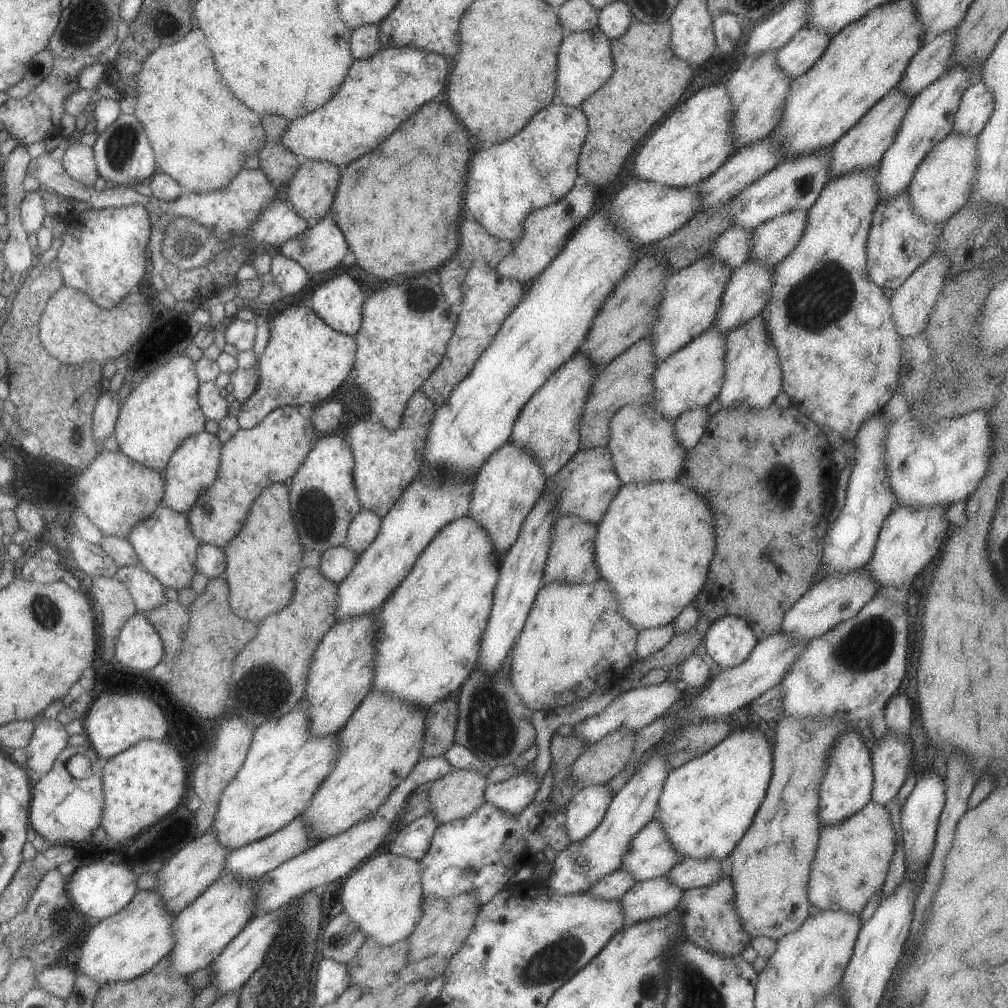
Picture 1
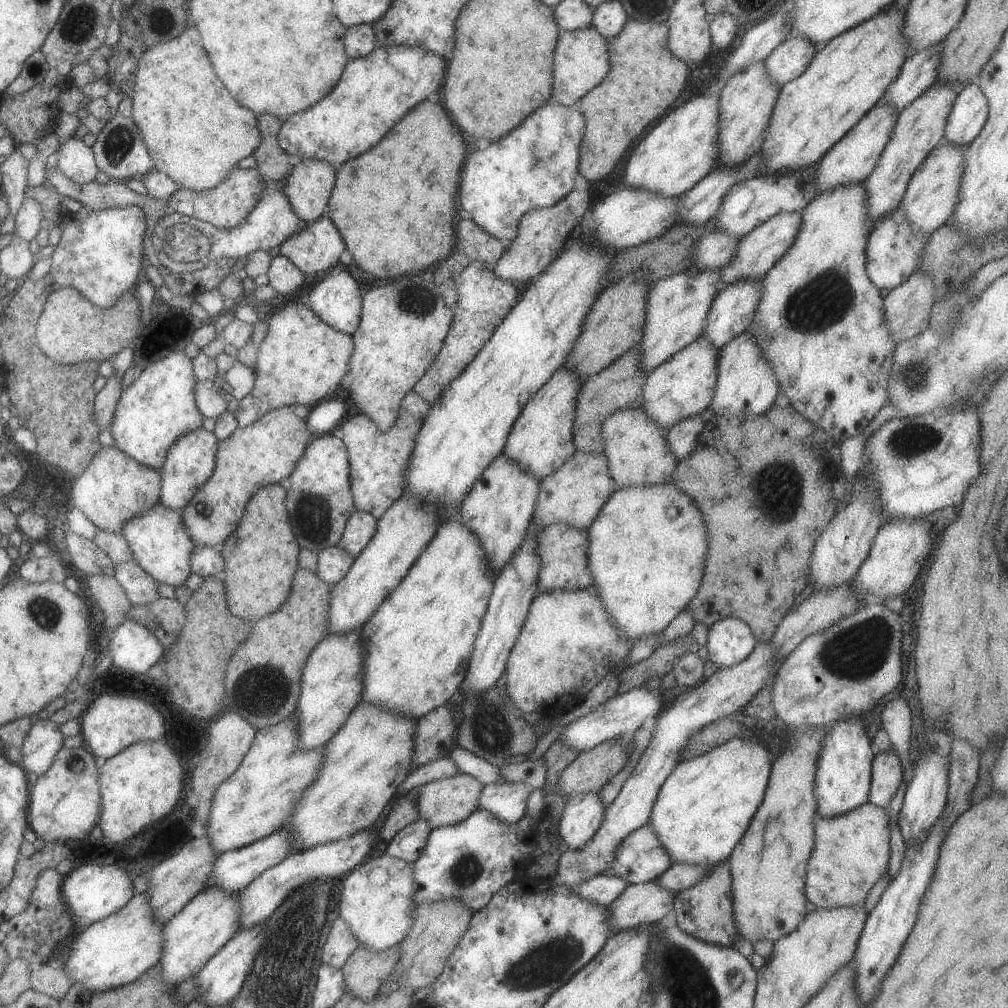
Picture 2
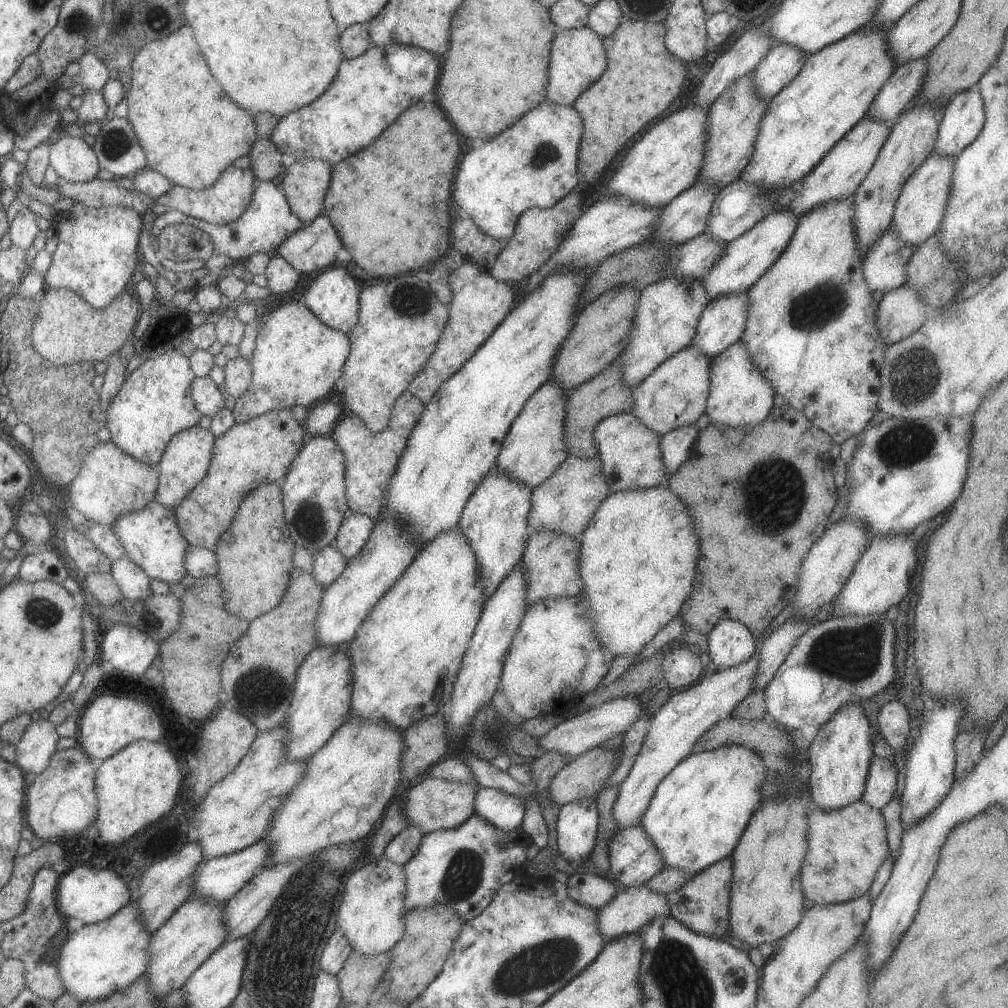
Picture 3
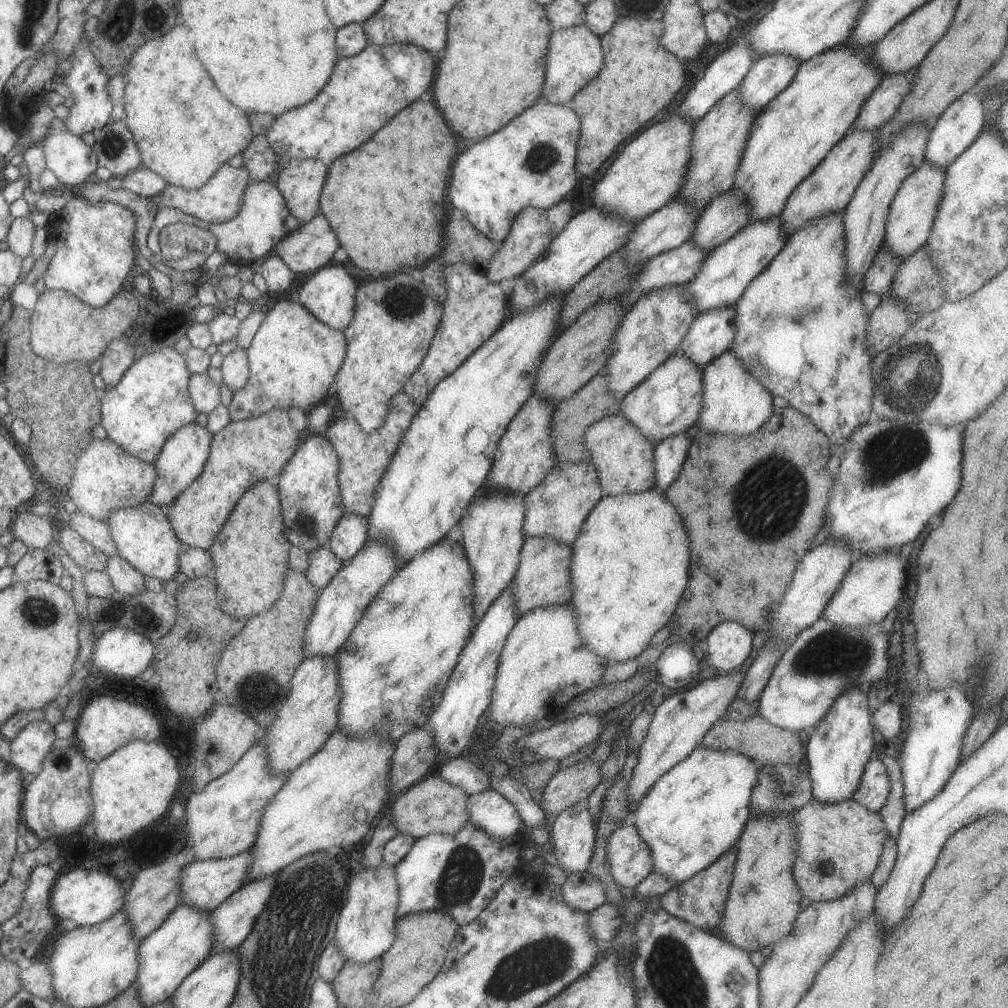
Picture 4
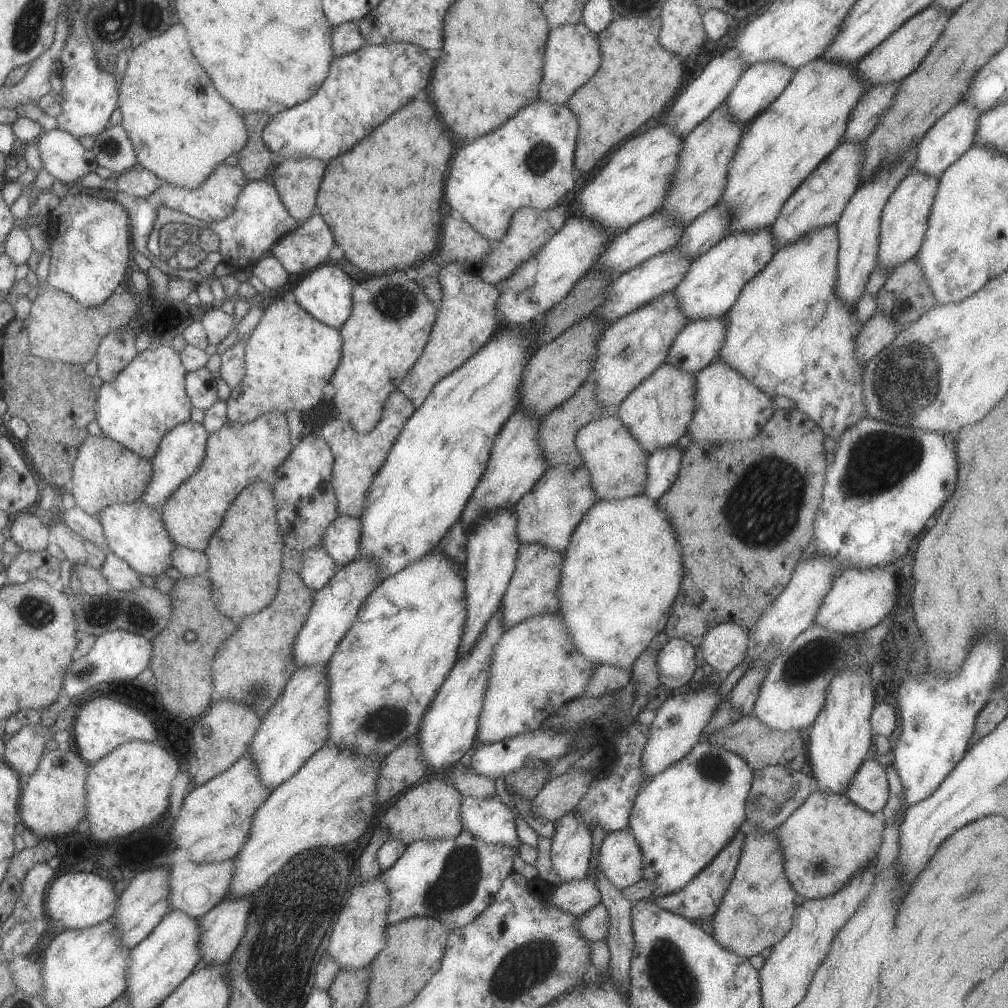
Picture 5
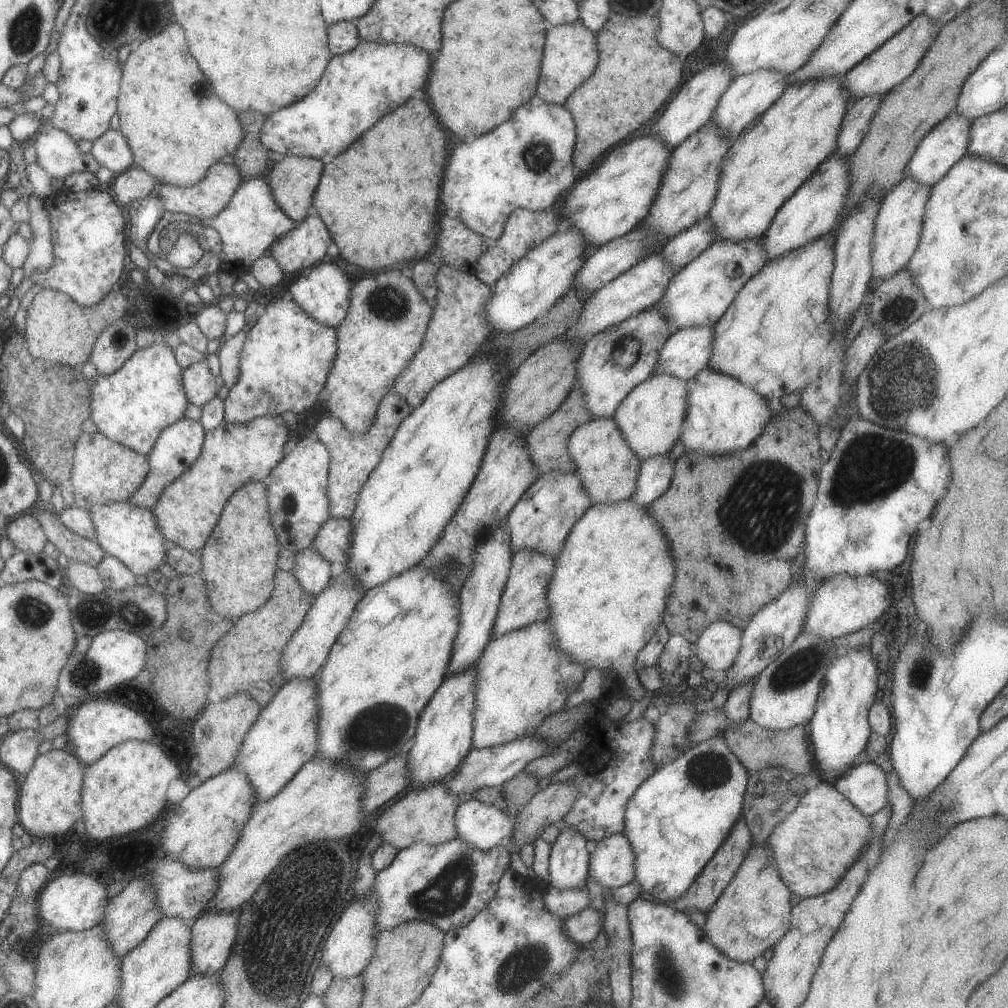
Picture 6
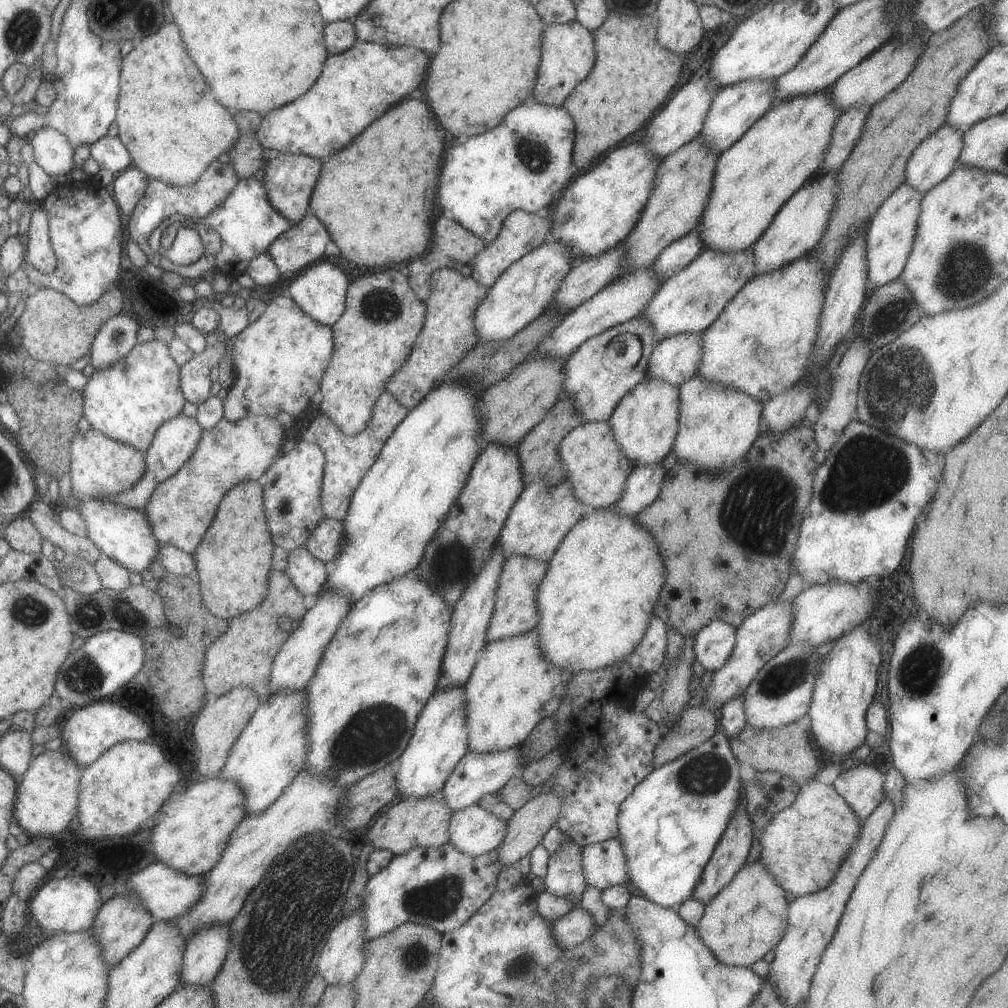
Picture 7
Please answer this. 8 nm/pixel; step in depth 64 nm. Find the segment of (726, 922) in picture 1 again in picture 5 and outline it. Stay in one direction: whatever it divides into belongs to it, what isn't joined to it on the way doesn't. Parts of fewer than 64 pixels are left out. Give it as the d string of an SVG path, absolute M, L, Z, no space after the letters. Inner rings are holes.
M742 828L737 830L733 840L729 840L725 848L722 848L721 852L718 852L717 856L714 856L713 860L706 864L703 870L700 870L683 888L679 888L677 892L669 892L669 894L654 897L654 903L662 909L677 914L677 916L683 916L689 922L694 922L695 924L708 922L711 924L713 914L717 912L717 908L721 904L721 898L723 898L723 894L725 894L737 866L744 834L745 831Z

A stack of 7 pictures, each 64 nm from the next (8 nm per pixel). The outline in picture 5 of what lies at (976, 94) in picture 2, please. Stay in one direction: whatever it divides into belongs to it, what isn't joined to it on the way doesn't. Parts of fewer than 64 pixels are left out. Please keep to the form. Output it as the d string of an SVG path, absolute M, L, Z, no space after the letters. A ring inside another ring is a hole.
M965 97L959 100L955 106L949 108L943 116L940 116L931 128L923 134L921 140L917 143L917 156L913 169L925 176L940 177L942 172L963 152L969 150L975 142L975 130L977 130L977 118L981 112L967 104Z

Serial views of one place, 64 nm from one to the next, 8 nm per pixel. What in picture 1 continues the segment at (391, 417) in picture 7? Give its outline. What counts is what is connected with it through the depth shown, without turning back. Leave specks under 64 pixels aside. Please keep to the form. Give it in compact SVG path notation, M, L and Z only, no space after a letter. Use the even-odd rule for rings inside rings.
M415 391L407 400L399 428L387 429L381 422L364 419L345 430L344 438L355 460L353 488L362 510L375 512L379 517L385 516L407 484L416 478L423 466L425 438L435 410L437 408L432 400L423 392Z

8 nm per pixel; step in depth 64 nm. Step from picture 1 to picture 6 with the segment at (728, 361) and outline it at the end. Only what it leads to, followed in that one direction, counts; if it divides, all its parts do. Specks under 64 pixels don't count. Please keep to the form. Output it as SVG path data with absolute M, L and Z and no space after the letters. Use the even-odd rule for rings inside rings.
M708 366L701 369L695 376L685 381L687 388L687 410L683 420L679 442L684 452L697 452L697 454L731 454L744 449L762 433L765 423L772 417L767 401L757 392L753 392L749 386L737 382L731 376L725 376L721 372L715 372Z

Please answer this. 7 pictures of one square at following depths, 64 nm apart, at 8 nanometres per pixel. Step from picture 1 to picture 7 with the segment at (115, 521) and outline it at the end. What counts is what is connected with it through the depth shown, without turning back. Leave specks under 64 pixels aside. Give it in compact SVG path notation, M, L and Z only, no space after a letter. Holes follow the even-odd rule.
M95 429L79 431L69 445L69 478L72 486L71 502L87 502L101 499L104 496L113 496L133 488L141 480L145 472L144 452L111 440L108 436Z

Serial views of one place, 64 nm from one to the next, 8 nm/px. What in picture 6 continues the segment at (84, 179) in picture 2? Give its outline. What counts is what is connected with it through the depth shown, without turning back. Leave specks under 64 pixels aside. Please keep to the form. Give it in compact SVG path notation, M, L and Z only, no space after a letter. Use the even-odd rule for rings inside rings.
M41 127L32 142L37 164L48 175L62 180L73 172L97 172L98 162L91 153L81 153L77 142L59 129Z

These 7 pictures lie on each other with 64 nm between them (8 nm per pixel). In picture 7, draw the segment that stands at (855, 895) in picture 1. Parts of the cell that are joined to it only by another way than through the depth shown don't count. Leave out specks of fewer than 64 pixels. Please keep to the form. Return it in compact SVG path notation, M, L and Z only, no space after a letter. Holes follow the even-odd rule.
M814 781L800 786L795 800L785 810L773 814L767 826L759 832L756 845L761 846L759 857L773 880L785 892L803 896L819 892L833 880L859 832L861 820L835 788Z

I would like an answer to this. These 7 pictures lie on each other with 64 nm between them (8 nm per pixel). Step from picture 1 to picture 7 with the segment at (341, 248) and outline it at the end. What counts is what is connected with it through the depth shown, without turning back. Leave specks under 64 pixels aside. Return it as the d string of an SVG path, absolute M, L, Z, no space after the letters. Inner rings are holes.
M305 215L289 230L277 236L266 254L273 260L279 274L297 272L314 264L323 256L329 236L315 215Z

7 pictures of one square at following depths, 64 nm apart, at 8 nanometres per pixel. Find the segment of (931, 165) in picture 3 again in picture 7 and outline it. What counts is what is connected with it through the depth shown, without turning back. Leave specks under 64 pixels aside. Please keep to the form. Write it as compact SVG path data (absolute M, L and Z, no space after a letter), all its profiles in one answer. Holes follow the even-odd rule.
M901 183L887 198L881 206L870 216L867 222L867 234L865 234L865 262L867 280L870 288L881 286L901 274L909 253L913 248L915 231L917 230L917 219L921 206L923 194L915 188Z

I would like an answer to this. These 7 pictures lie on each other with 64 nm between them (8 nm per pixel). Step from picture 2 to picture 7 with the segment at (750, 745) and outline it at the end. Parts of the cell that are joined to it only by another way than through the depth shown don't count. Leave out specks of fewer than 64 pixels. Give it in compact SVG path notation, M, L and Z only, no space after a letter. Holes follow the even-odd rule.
M718 728L709 740L697 745L697 748L654 767L653 772L647 774L621 802L617 812L617 837L625 854L627 876L630 884L635 886L636 894L665 908L677 908L691 897L695 883L739 804L742 782L738 763L723 730Z

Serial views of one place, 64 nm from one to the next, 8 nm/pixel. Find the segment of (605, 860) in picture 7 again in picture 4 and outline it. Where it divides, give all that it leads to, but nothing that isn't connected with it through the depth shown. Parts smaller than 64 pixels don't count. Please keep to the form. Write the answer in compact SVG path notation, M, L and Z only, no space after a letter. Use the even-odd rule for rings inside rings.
M628 822L609 834L605 850L609 874L626 892L633 890L654 871L647 844L639 838L637 828Z

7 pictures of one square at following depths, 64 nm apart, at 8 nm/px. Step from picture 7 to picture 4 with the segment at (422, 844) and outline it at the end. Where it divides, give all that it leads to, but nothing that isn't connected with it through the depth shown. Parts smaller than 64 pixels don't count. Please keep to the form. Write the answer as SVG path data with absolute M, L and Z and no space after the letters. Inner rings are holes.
M427 775L423 777L423 780L411 785L391 804L391 820L397 833L407 834L411 838L418 839L431 833L453 836L469 820L467 798L469 795L465 794L461 788L449 784L439 775Z

